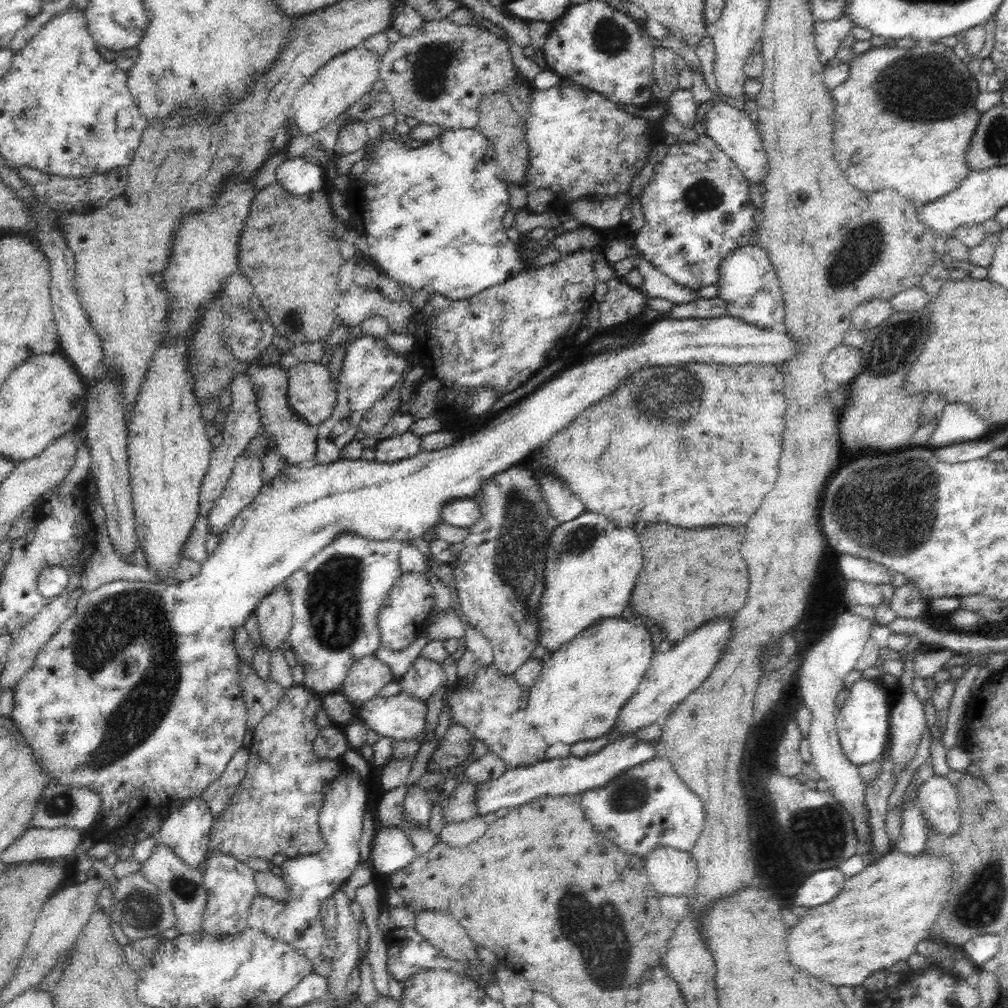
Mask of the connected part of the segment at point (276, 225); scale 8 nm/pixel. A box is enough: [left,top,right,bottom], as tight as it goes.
[238,183,344,345]

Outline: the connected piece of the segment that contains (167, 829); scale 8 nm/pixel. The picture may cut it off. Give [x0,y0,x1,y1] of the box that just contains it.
[158,796,214,870]

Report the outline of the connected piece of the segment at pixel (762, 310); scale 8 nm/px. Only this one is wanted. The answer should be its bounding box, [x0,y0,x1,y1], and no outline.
[715,243,786,328]

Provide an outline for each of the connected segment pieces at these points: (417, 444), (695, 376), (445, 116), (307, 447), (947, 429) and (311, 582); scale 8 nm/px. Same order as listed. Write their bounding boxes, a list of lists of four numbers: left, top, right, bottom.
[[374,431,422,462],[524,362,788,533],[380,19,520,130],[248,364,317,466],[927,403,990,448],[282,532,404,696]]

